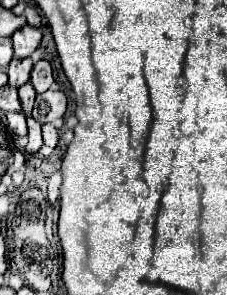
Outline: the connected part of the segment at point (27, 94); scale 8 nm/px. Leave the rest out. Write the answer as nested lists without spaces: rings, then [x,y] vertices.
[[[30,83],[18,87],[18,97],[20,97],[20,103],[22,103],[22,113],[24,113],[26,117],[30,117],[30,113],[32,113],[32,105],[34,105],[34,97],[36,97],[34,87],[32,87]]]

